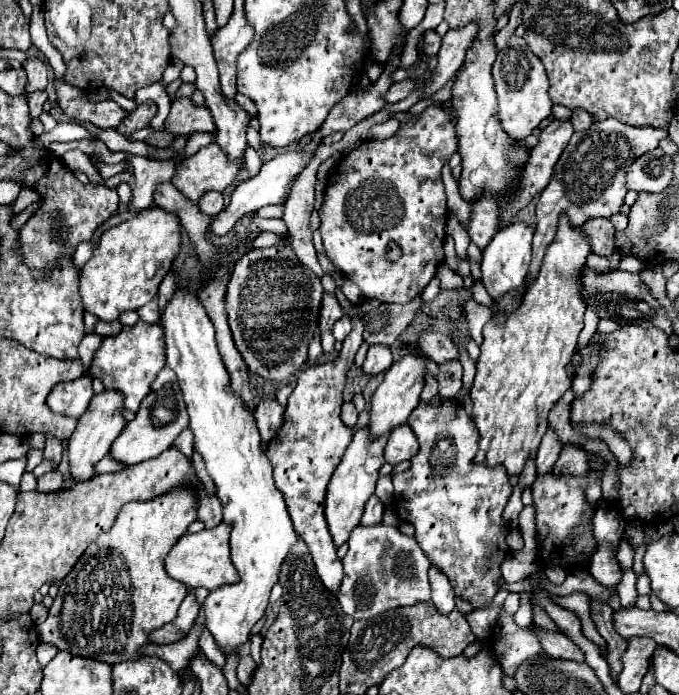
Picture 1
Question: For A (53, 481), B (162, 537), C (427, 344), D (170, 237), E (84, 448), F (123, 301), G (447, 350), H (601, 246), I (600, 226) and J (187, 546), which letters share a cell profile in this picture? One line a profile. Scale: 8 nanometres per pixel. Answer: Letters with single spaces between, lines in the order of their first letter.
A
B
C G
D F
E
H I
J

